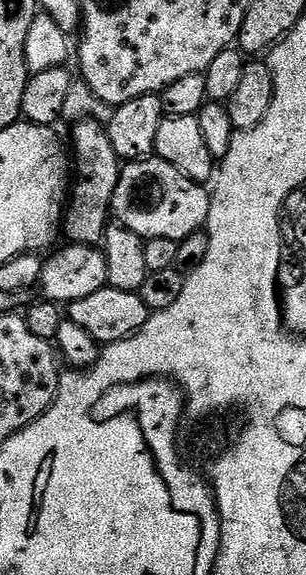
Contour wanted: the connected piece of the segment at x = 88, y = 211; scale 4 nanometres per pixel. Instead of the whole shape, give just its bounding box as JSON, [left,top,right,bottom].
[63,118,122,246]

